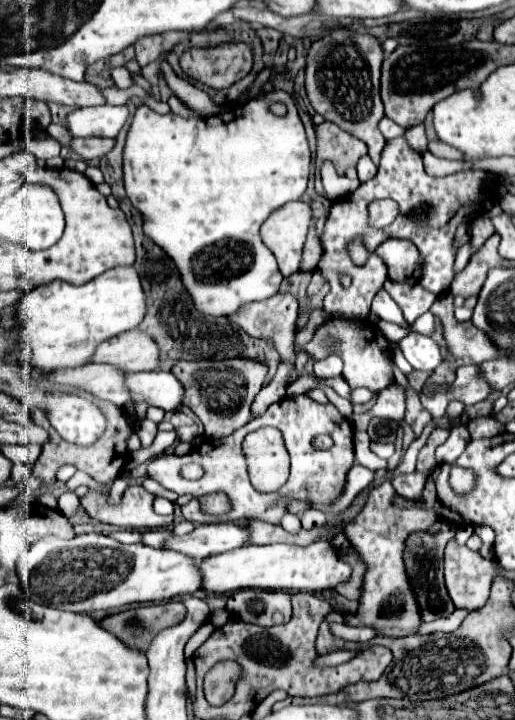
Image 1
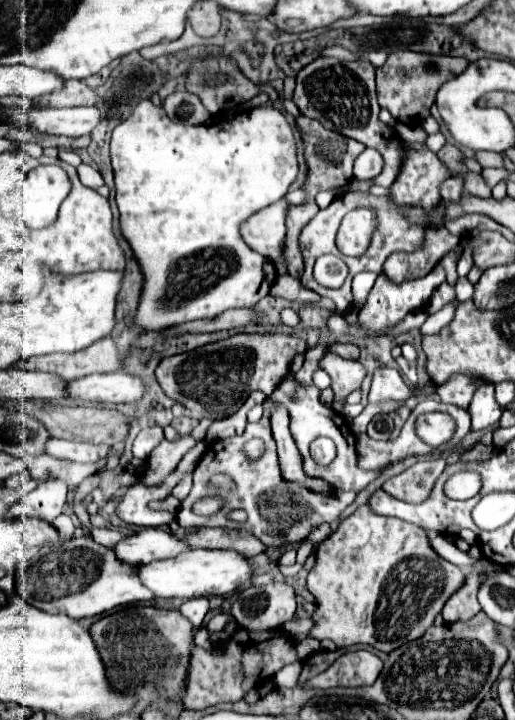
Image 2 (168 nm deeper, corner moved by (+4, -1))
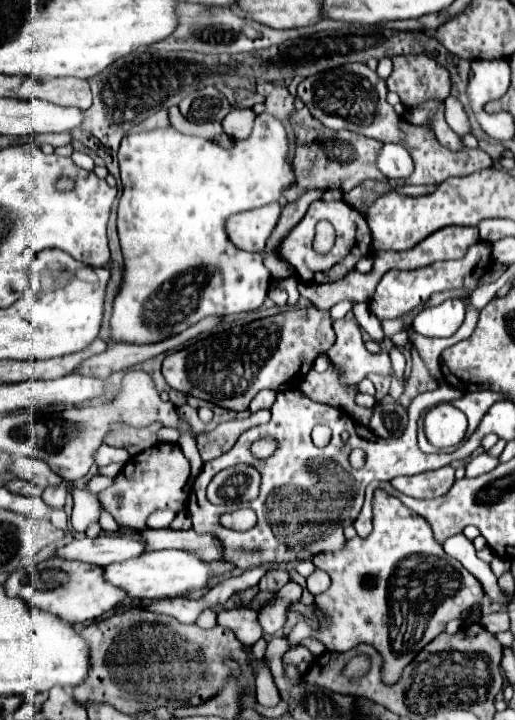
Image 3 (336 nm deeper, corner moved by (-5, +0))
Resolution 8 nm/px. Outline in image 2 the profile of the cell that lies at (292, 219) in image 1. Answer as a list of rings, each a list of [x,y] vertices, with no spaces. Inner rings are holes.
[[[278,200],[260,212],[252,214],[240,226],[242,240],[258,254],[266,256],[268,260],[276,260],[280,252],[280,242],[286,236],[286,208],[284,200]]]

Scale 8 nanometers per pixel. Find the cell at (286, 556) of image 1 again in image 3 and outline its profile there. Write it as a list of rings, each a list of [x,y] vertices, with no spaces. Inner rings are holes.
[[[147,551],[141,557],[105,567],[105,579],[125,589],[127,597],[135,599],[183,597],[187,593],[205,589],[211,577],[213,577],[211,565],[201,557],[197,557],[197,553],[185,553],[185,551]]]

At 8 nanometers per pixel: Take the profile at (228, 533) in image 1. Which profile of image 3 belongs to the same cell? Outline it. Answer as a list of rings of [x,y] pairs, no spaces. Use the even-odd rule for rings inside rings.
[[[97,535],[95,539],[81,537],[73,543],[61,547],[55,555],[65,559],[79,559],[95,565],[111,565],[139,557],[147,551],[145,541],[135,539],[133,535]]]

